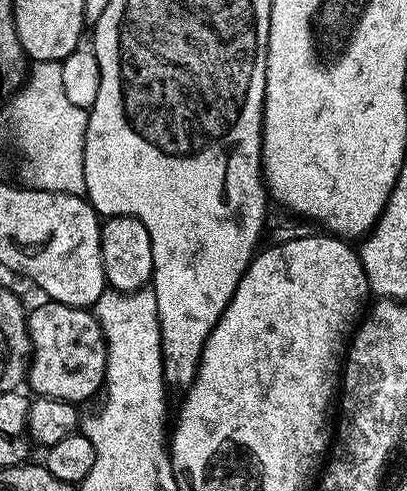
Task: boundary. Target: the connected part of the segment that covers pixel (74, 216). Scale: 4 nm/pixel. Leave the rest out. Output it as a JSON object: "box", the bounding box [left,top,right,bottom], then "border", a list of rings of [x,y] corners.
{"box":[33,192,108,309],"border":[[[51,192],[51,278],[39,274],[33,282],[36,289],[44,292],[48,301],[90,309],[99,301],[101,294],[108,291],[107,275],[101,258],[102,229],[101,217],[89,199],[64,192]]]}

